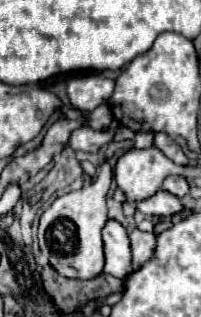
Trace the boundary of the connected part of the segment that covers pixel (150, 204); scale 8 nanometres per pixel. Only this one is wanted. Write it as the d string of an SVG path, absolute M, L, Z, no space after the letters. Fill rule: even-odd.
M116 190L114 198L118 202L132 204L136 210L144 212L146 216L172 216L172 214L182 212L180 200L174 194L166 192L166 190L158 190L154 196L150 196L146 200L130 200L122 190Z

